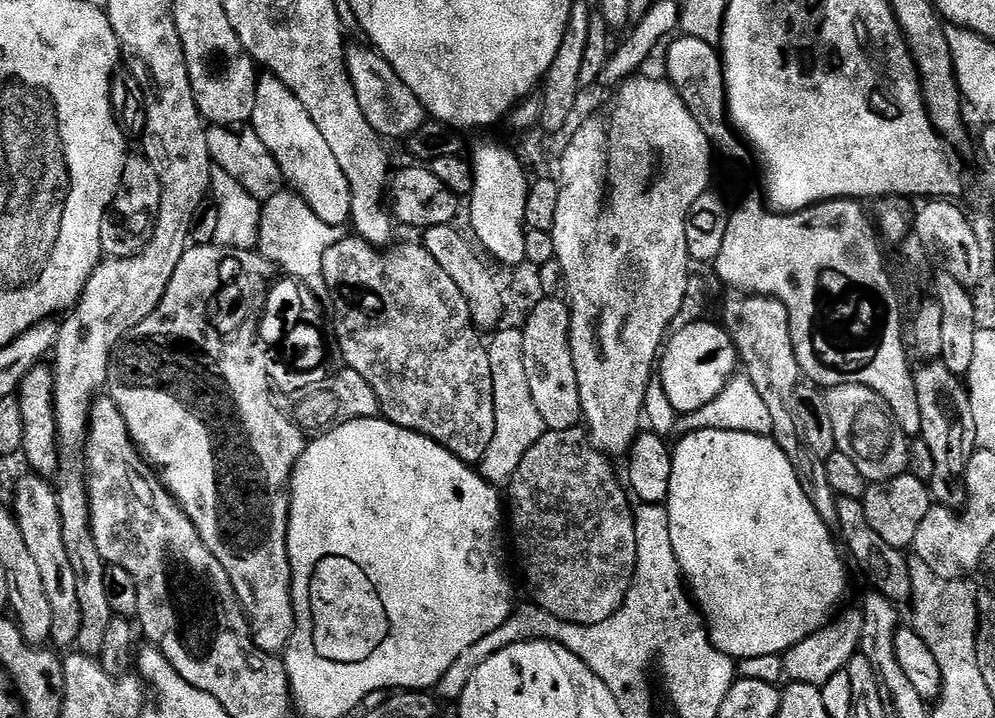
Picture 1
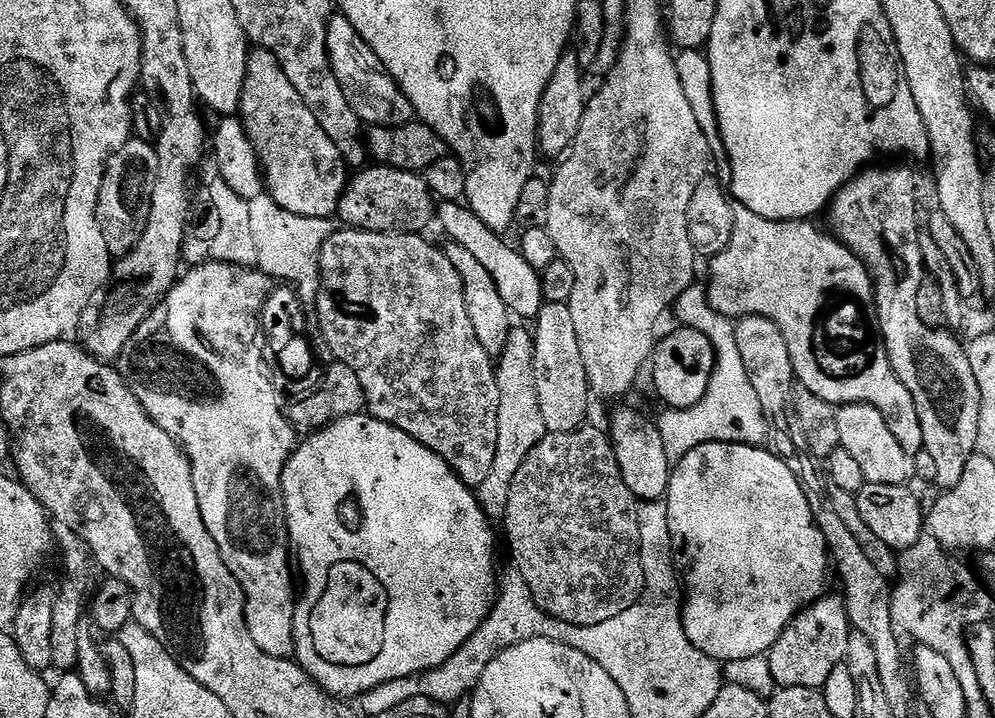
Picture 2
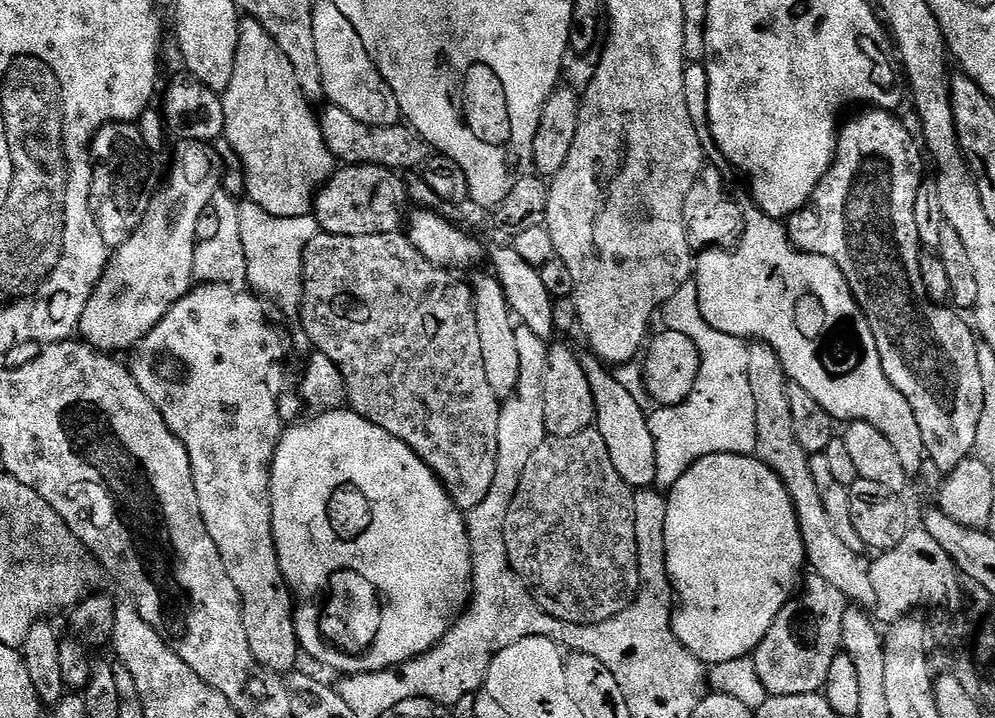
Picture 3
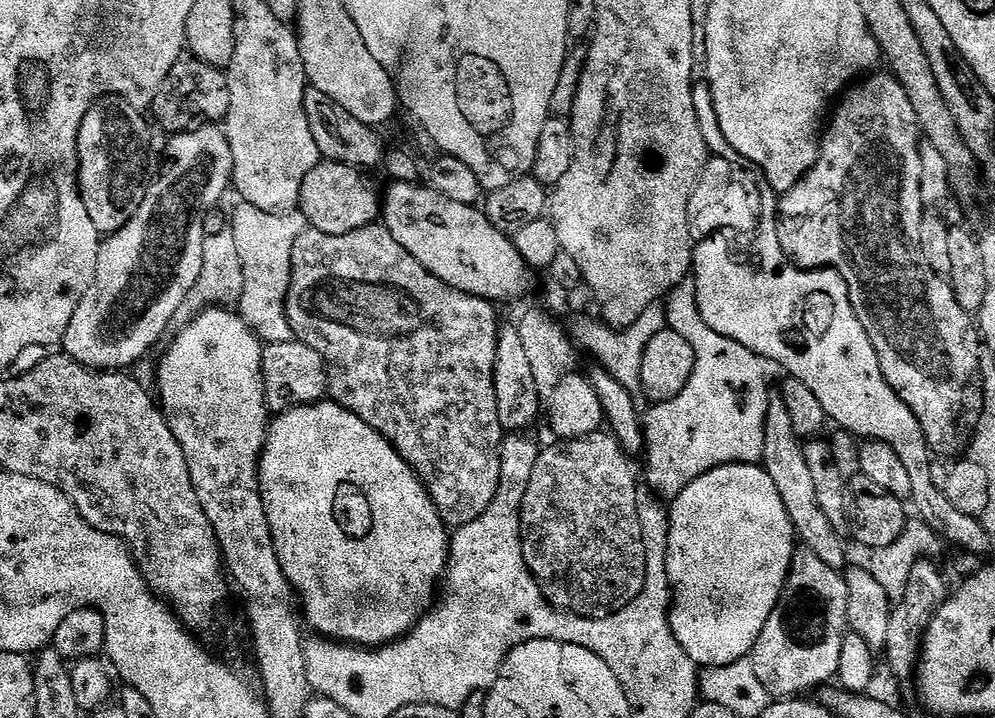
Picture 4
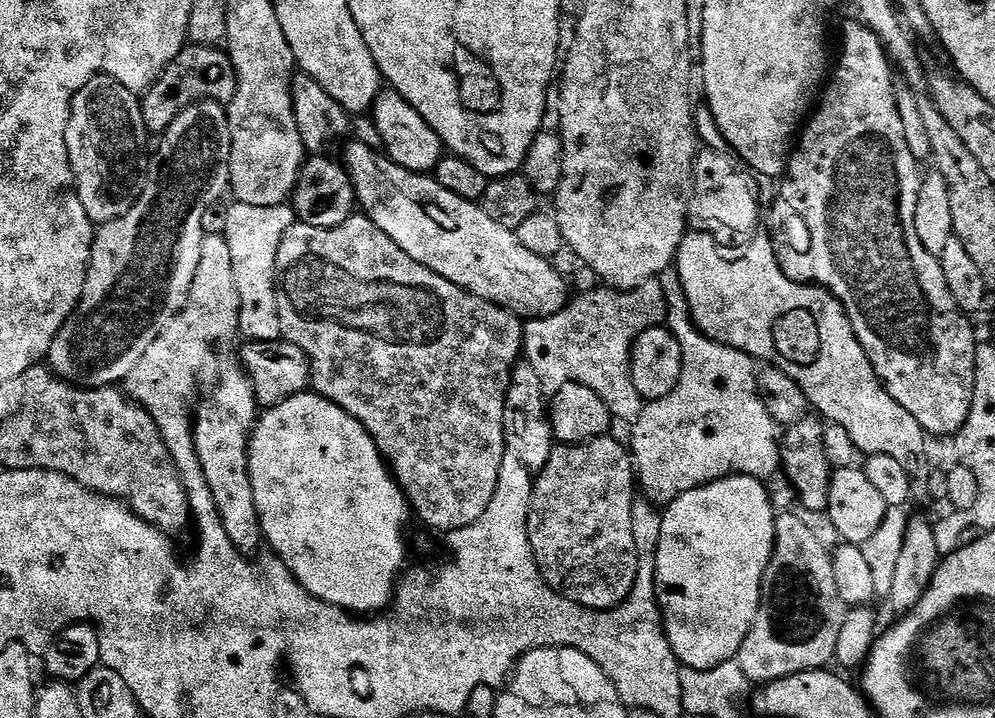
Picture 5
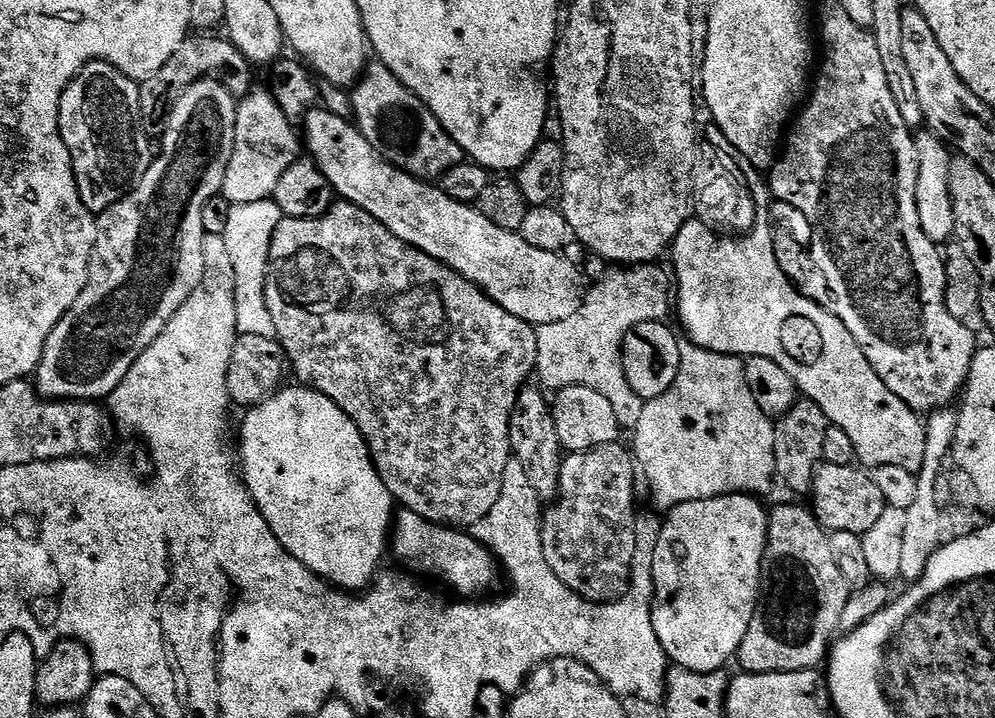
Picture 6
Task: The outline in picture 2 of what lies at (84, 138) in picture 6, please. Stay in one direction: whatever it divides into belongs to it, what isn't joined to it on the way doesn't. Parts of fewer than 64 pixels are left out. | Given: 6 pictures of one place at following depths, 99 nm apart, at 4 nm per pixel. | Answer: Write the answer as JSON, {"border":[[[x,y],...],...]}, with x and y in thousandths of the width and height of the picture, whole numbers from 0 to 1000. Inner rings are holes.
{"border":[[[130,195],[115,212],[105,234],[105,258],[98,276],[96,302],[107,331],[109,351],[115,359],[129,352],[143,331],[147,309],[151,304],[151,287],[155,276],[155,253],[159,253],[159,214],[152,199],[145,195]]]}

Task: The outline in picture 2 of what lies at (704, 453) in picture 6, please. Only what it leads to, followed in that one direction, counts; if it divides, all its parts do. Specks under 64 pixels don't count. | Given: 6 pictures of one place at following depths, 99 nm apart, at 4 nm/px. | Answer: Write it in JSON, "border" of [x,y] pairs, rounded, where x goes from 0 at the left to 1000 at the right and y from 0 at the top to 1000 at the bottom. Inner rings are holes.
{"border":[[[697,393],[679,416],[677,436],[683,444],[682,450],[688,457],[696,457],[710,471],[718,482],[720,503],[718,504],[718,521],[714,526],[714,535],[710,538],[710,549],[706,560],[702,560],[692,568],[671,568],[667,571],[663,582],[661,581],[662,599],[665,604],[666,620],[669,624],[669,638],[675,649],[679,648],[693,627],[697,627],[707,618],[717,618],[726,616],[727,618],[759,618],[761,621],[771,620],[774,609],[774,592],[772,584],[768,579],[766,560],[762,560],[762,547],[754,533],[754,521],[750,521],[750,510],[746,506],[746,493],[742,489],[742,471],[740,469],[740,453],[737,442],[728,440],[718,426],[712,414],[712,403],[707,394]]]}

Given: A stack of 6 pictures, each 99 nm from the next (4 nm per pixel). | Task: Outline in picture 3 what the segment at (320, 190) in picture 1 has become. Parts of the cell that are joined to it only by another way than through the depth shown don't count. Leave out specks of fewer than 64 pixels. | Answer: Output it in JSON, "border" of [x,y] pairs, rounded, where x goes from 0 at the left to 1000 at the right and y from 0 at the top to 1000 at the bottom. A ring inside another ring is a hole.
{"border":[[[242,26],[235,109],[231,109],[231,120],[223,130],[223,138],[227,153],[224,194],[233,199],[234,209],[241,220],[248,277],[279,304],[315,299],[318,270],[334,247],[340,224],[328,201],[319,157],[314,157],[315,146],[304,131],[304,120],[291,81],[257,26]]]}

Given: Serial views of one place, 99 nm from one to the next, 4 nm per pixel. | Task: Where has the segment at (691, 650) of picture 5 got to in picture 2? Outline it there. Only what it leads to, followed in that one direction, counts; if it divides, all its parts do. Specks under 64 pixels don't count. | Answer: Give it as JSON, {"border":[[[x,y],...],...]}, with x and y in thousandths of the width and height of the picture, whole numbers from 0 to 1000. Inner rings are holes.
{"border":[[[726,616],[707,618],[693,627],[693,632],[689,632],[689,638],[685,638],[679,645],[674,653],[672,666],[669,701],[673,721],[675,773],[679,776],[682,795],[685,798],[685,819],[689,826],[689,834],[685,841],[687,876],[693,894],[697,894],[697,900],[702,900],[702,905],[706,905],[706,911],[725,922],[738,916],[758,916],[769,912],[778,900],[778,894],[782,894],[782,889],[788,882],[790,872],[794,872],[796,862],[813,841],[829,829],[828,812],[832,808],[832,797],[834,802],[832,762],[828,753],[828,745],[820,731],[819,721],[816,720],[816,712],[810,699],[810,688],[804,675],[804,667],[787,639],[783,641],[778,631],[771,630],[772,627],[771,623],[759,618],[727,618]]]}

